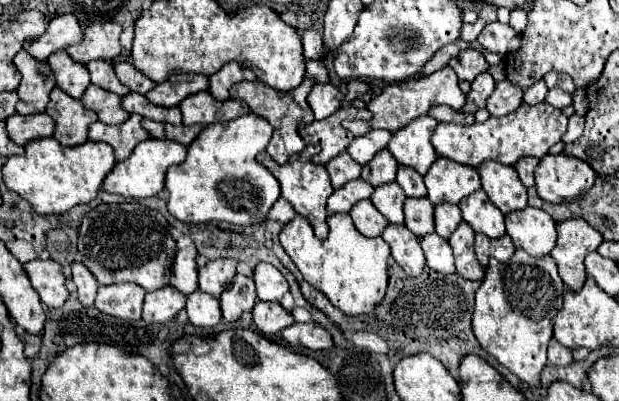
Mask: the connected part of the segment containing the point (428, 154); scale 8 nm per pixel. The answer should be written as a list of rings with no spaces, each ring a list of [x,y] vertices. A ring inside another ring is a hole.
[[[421,116],[421,120],[413,120],[409,128],[395,132],[389,142],[389,152],[401,166],[415,168],[421,176],[427,174],[431,164],[437,160],[435,148],[431,146],[431,134],[437,126],[437,120],[431,116]]]

